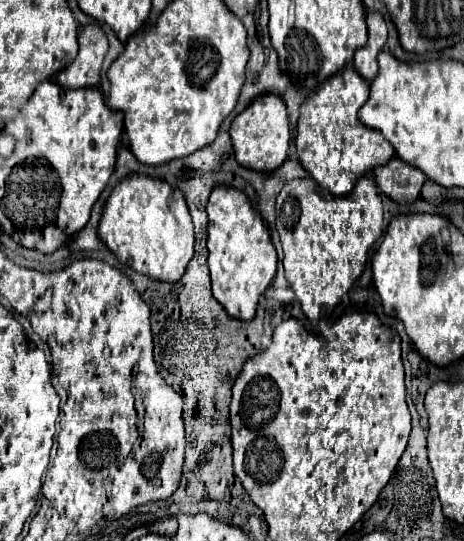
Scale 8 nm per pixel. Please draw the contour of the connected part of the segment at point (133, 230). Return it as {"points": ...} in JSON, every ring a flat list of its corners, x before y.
{"points":[[130,174,120,180,104,204,98,234,116,258,162,282,178,282,194,256,194,228,184,194,160,178]]}

